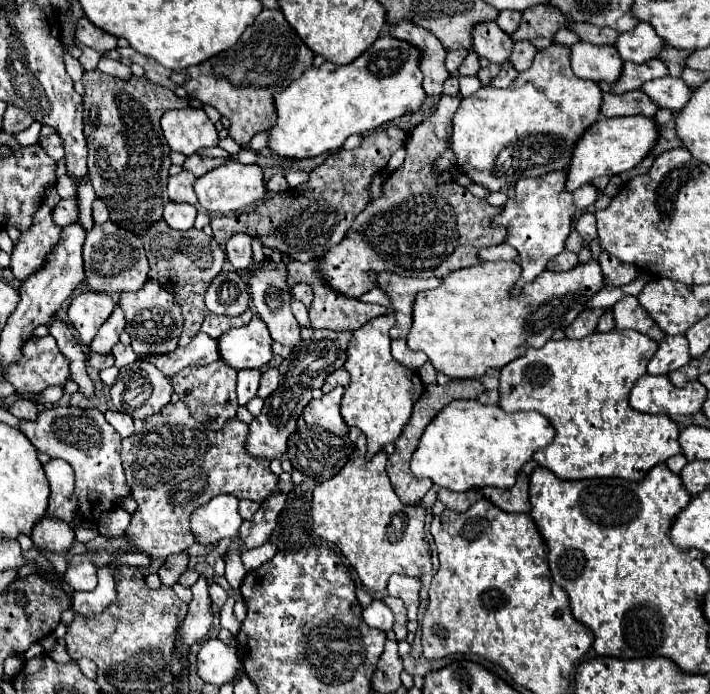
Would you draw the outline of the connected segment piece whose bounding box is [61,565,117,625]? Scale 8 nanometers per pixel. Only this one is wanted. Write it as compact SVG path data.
M103 565L97 569L99 583L93 591L75 591L73 593L73 607L63 611L61 623L69 625L77 613L83 613L87 617L93 617L95 613L101 613L111 601L115 601L115 565Z

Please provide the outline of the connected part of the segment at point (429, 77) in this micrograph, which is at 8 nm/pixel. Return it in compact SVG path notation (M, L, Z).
M407 23L389 27L389 35L401 41L407 41L409 45L415 45L419 49L421 53L419 69L425 75L423 89L429 97L439 97L443 93L443 83L449 77L443 61L447 51L443 49L443 45L439 45L439 39L433 33L427 33L425 29L419 29L417 25L407 25Z

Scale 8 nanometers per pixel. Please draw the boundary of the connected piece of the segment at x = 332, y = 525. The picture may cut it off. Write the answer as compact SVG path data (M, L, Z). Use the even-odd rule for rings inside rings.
M359 435L355 443L355 451L351 459L345 463L345 467L331 477L329 481L319 483L313 489L313 503L311 503L311 515L313 515L313 531L339 547L339 551L345 555L345 559L351 563L351 567L357 571L361 583L369 591L383 591L387 585L387 579L393 573L399 575L409 575L409 577L423 577L431 573L431 553L429 553L429 543L425 535L425 507L415 505L407 507L399 501L395 495L389 477L385 473L385 463L387 457L385 453L377 453L371 461L365 461L365 437Z

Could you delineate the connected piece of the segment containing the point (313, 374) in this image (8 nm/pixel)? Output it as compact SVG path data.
M319 329L309 339L303 339L297 347L293 347L291 355L279 365L281 379L277 391L265 399L263 411L249 423L249 433L245 441L247 455L267 461L283 457L283 453L287 451L287 439L295 431L295 423L303 413L305 405L311 401L311 391L321 387L329 373L343 367L349 339L351 333L331 333Z

